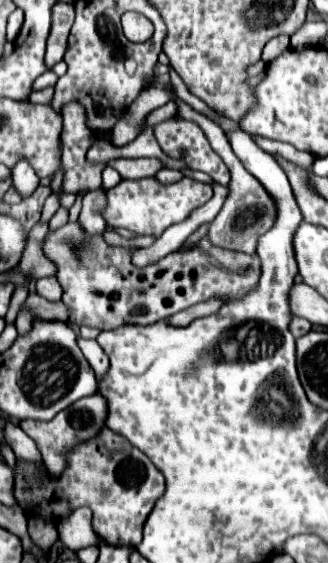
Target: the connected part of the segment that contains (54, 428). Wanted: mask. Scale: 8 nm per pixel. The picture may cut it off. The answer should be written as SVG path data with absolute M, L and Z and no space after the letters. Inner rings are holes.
M96 392L96 394L88 396L88 398L76 400L72 406L68 406L64 412L58 412L48 422L22 420L20 426L38 444L48 472L52 476L62 476L64 468L68 466L68 462L66 462L68 452L72 452L72 448L76 448L78 444L84 444L84 442L96 438L106 428L106 416L108 416L108 402L100 392Z

